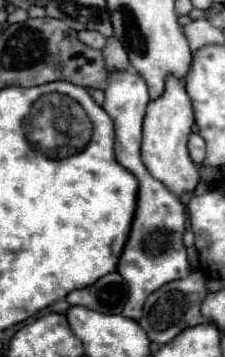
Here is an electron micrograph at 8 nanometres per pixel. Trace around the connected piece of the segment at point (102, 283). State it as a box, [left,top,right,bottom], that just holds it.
[66,271,128,315]

